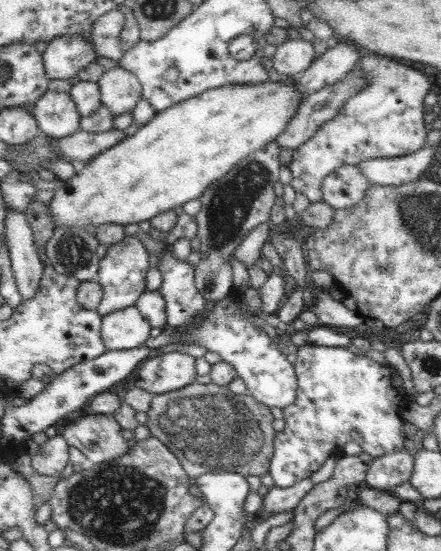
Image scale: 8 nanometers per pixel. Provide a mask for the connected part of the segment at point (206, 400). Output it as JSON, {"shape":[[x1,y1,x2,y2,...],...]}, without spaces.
{"shape":[[210,382,202,384,191,383,179,390,170,390,165,394,156,394,151,399,150,409,146,412,148,423,146,427,156,439,169,447,179,459,181,466,192,480,188,490,190,494,202,498,200,488,193,482,199,475,208,472,232,472,239,473,244,477,250,475,262,476,269,473,270,462,274,453,274,434,277,432,272,428,273,416,270,408,264,403,256,401,252,396,246,394,235,394]]}

